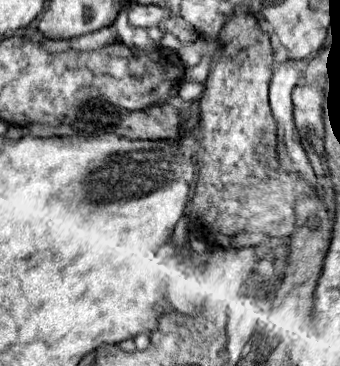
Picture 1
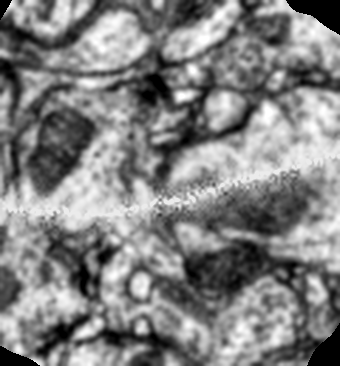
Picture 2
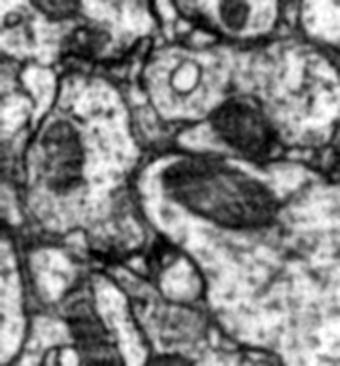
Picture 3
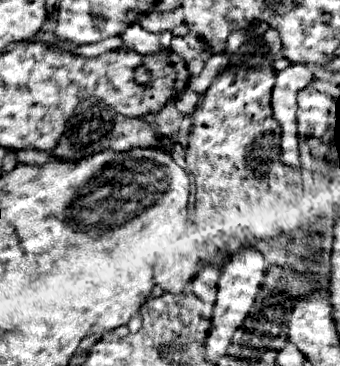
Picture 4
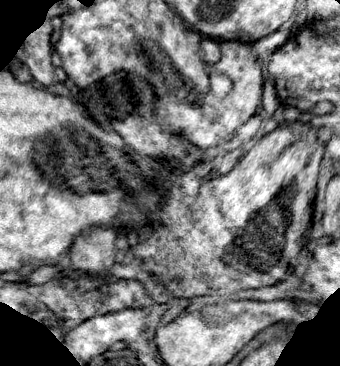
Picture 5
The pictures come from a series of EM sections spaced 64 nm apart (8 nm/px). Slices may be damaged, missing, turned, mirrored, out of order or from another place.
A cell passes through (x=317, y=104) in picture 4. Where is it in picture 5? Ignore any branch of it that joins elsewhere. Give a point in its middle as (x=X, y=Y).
(x=338, y=192)

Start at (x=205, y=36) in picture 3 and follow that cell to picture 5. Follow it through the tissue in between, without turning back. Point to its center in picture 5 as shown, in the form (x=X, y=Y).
(x=208, y=51)

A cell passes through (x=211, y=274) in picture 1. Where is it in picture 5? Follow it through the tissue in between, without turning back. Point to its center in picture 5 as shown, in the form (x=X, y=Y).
(x=94, y=337)

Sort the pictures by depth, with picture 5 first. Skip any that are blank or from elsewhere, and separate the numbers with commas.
5, 2, 3, 4, 1

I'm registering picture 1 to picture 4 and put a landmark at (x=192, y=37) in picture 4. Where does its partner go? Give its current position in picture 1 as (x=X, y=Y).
(x=182, y=30)

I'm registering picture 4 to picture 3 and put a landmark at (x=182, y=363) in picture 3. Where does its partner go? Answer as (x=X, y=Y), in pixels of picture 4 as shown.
(x=162, y=349)

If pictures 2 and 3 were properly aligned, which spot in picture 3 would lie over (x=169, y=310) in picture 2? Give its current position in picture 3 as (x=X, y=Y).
(x=224, y=68)

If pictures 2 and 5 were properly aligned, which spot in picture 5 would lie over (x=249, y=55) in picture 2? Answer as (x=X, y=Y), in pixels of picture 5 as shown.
(x=66, y=299)

